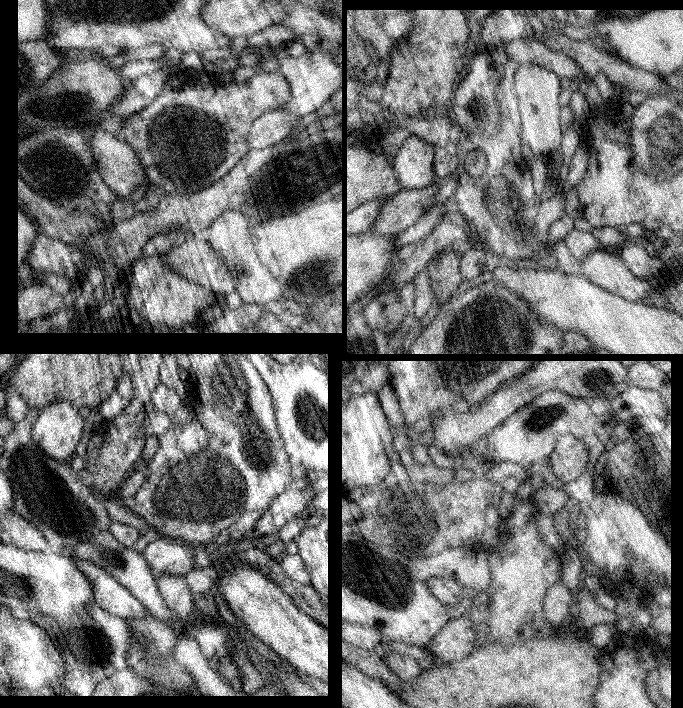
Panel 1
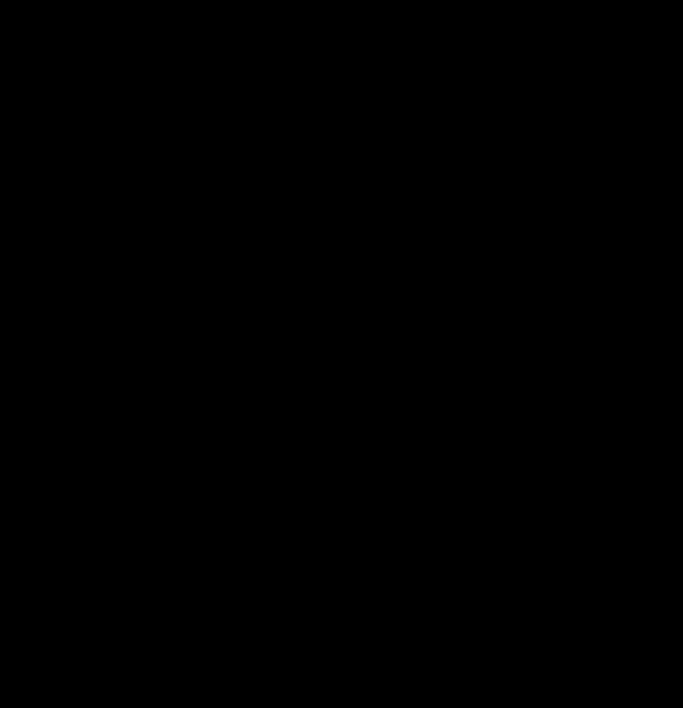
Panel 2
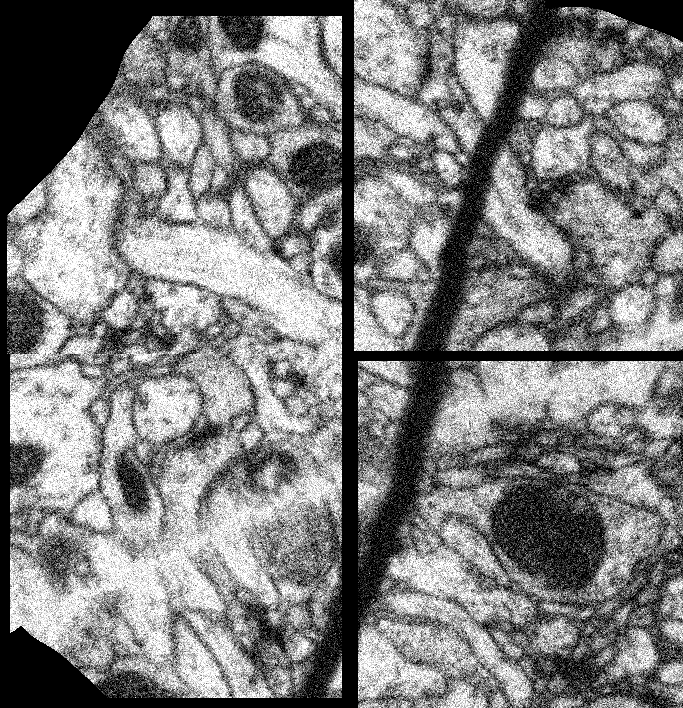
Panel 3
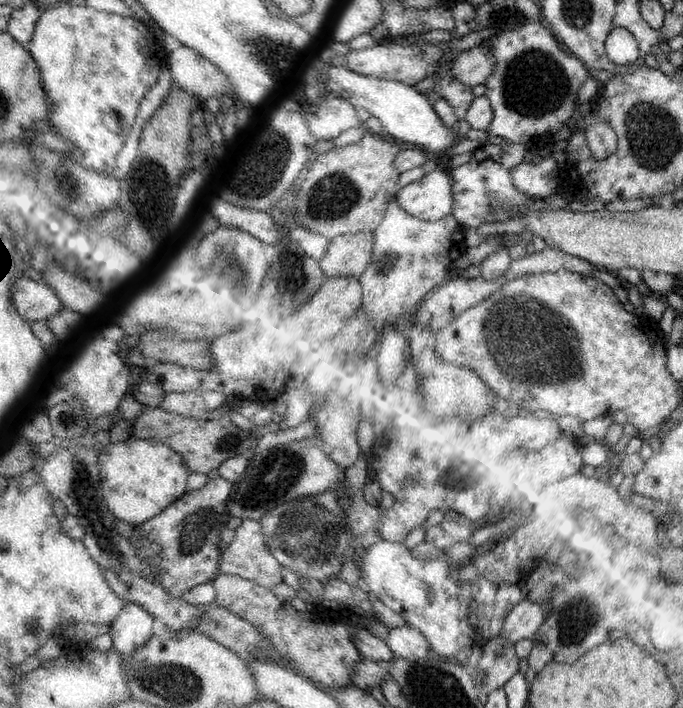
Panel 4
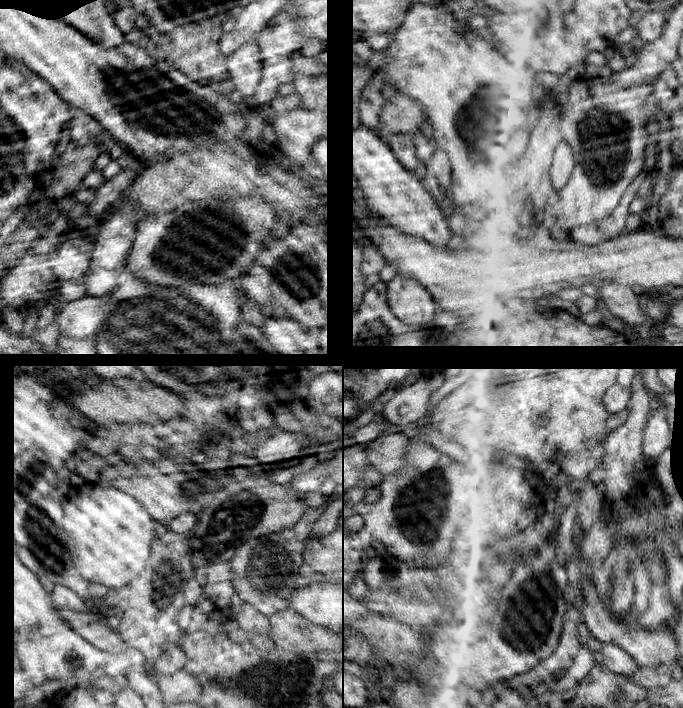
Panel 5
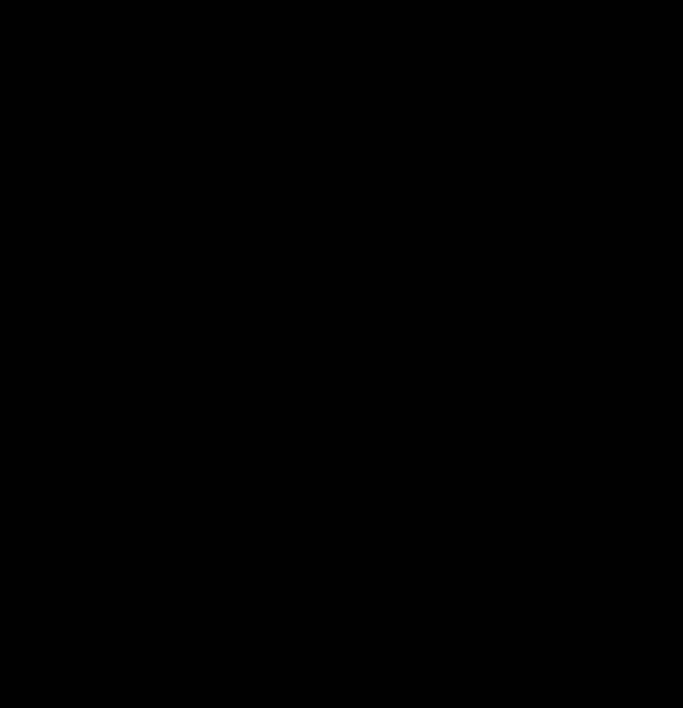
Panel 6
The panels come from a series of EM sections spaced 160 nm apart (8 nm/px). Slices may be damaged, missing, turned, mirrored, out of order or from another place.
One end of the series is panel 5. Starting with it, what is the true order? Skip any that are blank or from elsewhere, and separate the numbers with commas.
5, 4, 3, 1

